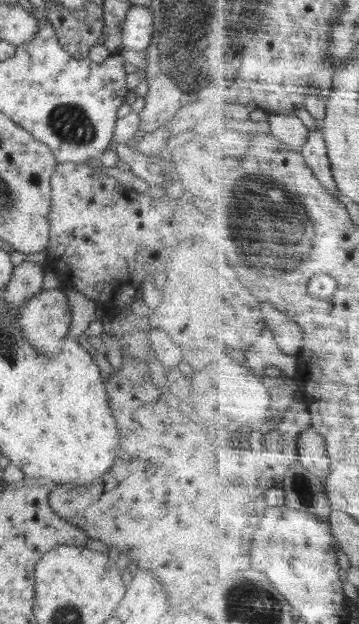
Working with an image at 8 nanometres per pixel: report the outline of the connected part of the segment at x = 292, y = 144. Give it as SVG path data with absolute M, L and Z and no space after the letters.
M270 114L272 132L289 149L300 151L307 144L311 131L295 114Z

